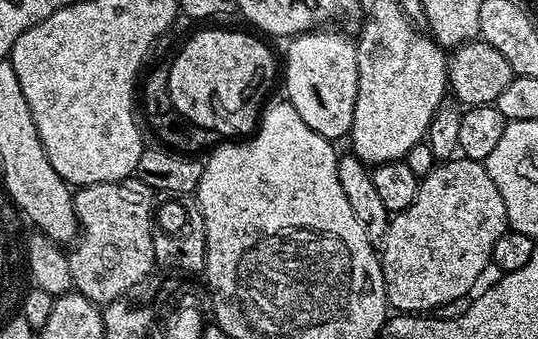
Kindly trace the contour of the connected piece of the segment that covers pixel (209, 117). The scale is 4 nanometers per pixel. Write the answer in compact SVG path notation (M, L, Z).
M202 30L199 34L194 34L182 46L182 51L175 56L174 62L169 63L170 75L168 76L168 88L170 89L170 105L177 113L183 114L188 120L200 124L204 128L212 128L219 136L246 136L257 127L260 115L267 101L266 93L270 90L270 85L274 82L274 54L261 42L261 37L253 33L245 34L242 30Z

